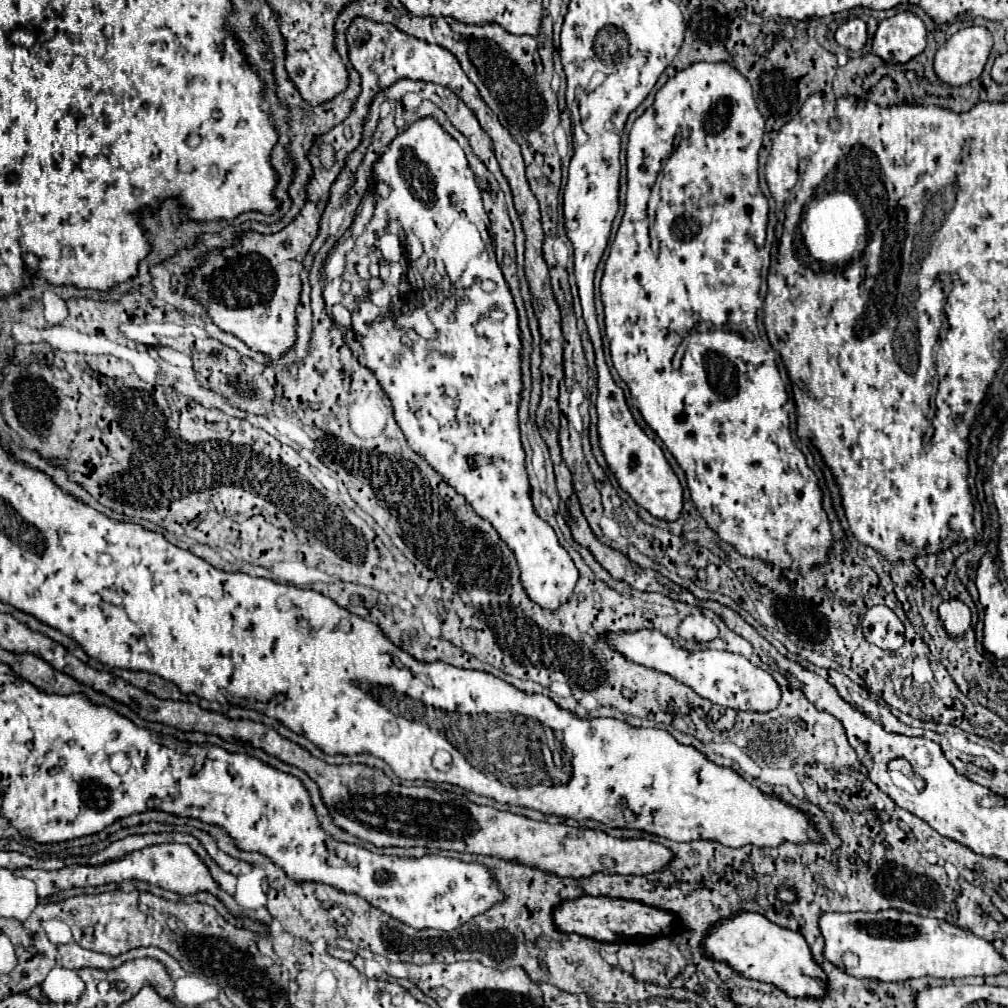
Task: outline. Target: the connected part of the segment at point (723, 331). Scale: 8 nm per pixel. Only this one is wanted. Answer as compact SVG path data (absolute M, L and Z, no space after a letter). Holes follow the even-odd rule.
M695 62L695 64L679 70L673 78L669 78L665 82L665 86L655 94L655 102L635 120L635 124L629 132L629 142L627 142L627 180L629 182L627 182L625 214L623 214L621 226L617 230L617 236L613 240L609 258L605 262L605 274L601 280L601 300L605 306L605 334L611 344L613 366L619 372L621 380L625 380L625 384L629 386L633 404L639 408L645 422L655 430L655 434L663 440L663 444L669 448L669 452L677 458L679 466L683 468L683 472L687 476L687 486L691 490L691 500L697 506L697 510L703 514L707 524L711 524L711 528L723 540L733 544L737 548L737 552L743 556L761 558L761 560L779 564L783 568L803 570L803 568L811 568L815 564L823 564L827 560L827 550L831 548L833 540L831 540L831 528L827 522L827 514L821 506L821 490L817 486L817 476L813 474L813 470L809 470L803 452L795 446L795 442L791 438L789 414L787 414L787 406L785 406L789 396L787 396L785 384L779 376L776 363L779 354L769 354L763 348L763 341L766 340L766 337L759 335L757 325L758 309L759 306L763 306L759 294L761 274L768 274L770 266L769 259L762 257L765 251L765 228L767 228L769 204L767 204L767 198L763 196L763 192L759 190L758 178L758 157L761 140L763 140L763 126L765 126L765 120L757 110L749 80L727 62ZM677 134L681 134L681 142L677 148L673 148L673 140ZM663 160L667 160L665 162L665 178L661 184L661 204L659 204L657 218L655 218L655 232L657 232L661 248L659 248L659 254L655 256L655 252L649 246L647 200L649 200L651 186L655 184L655 178L663 166ZM735 326L749 330L755 336L755 340L745 342L739 334L735 334L735 330L733 330Z

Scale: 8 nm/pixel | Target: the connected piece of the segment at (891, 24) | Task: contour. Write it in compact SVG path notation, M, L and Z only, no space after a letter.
M899 12L879 22L873 36L873 54L885 62L903 64L927 46L927 30L923 20L913 12Z

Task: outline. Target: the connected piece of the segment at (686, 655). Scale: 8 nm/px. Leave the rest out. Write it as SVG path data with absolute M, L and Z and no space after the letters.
M657 630L611 634L609 642L611 648L623 652L631 662L667 672L679 682L691 686L699 696L719 706L727 706L733 710L749 710L749 712L771 712L781 702L781 686L775 682L775 678L767 670L761 670L759 666L751 664L745 656L733 652L719 652L719 650L687 652L683 648L677 648L667 636L663 636Z

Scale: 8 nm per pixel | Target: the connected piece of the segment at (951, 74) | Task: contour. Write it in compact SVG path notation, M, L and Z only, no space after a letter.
M967 26L953 34L935 54L935 74L953 86L979 78L993 48L993 36L985 26Z

